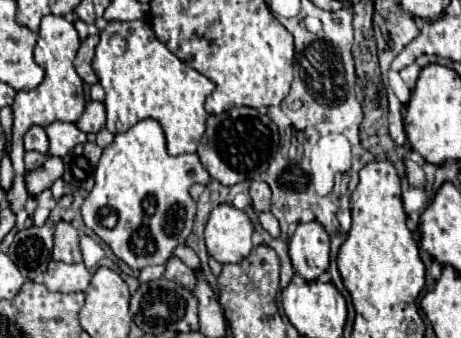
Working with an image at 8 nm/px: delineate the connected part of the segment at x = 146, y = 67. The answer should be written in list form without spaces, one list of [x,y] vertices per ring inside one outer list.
[[[111,20],[99,32],[99,38],[93,70],[107,94],[105,128],[111,134],[119,134],[129,130],[139,120],[155,118],[165,130],[167,152],[171,156],[195,152],[209,116],[203,104],[205,98],[215,90],[215,84],[169,52],[169,48],[155,36],[149,20]]]

